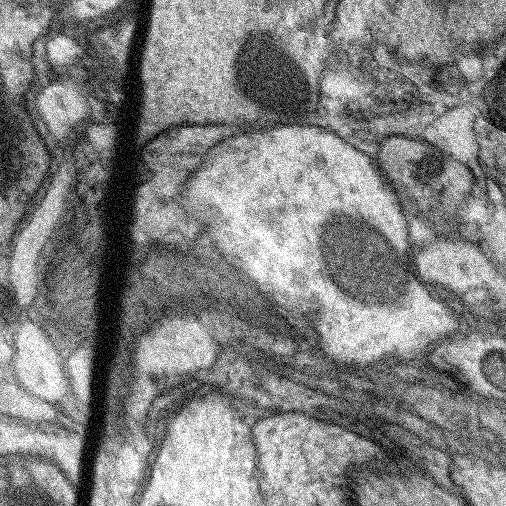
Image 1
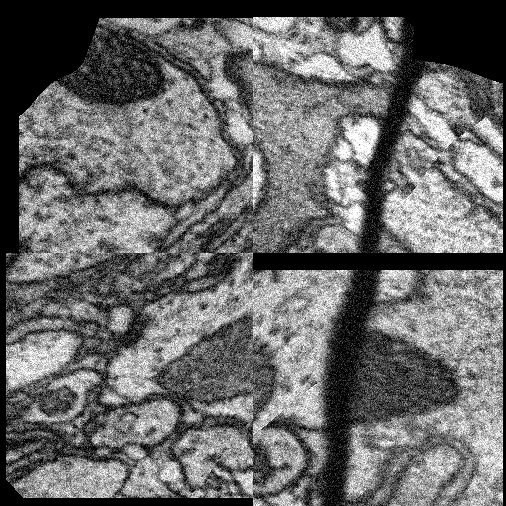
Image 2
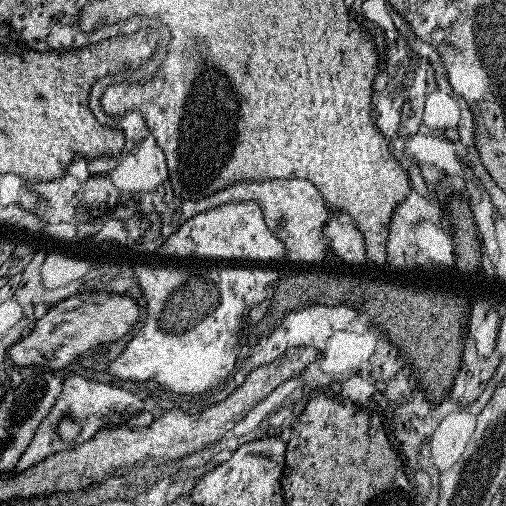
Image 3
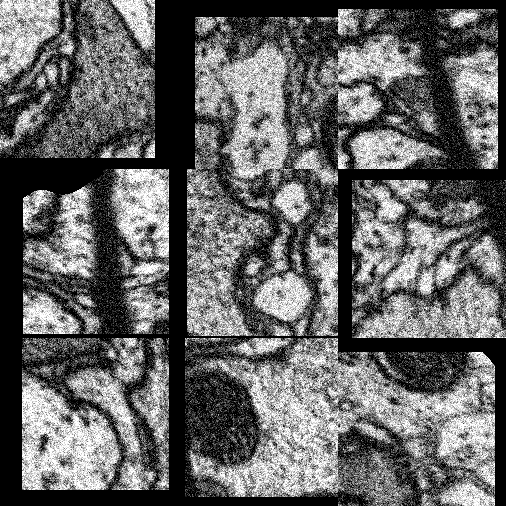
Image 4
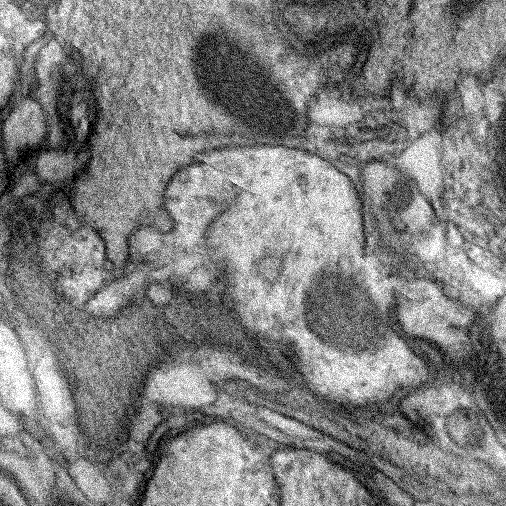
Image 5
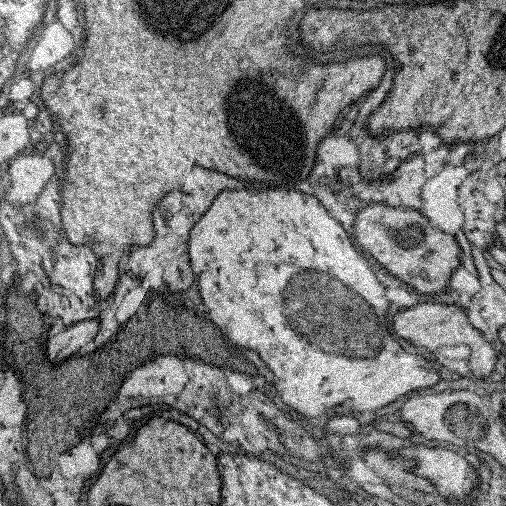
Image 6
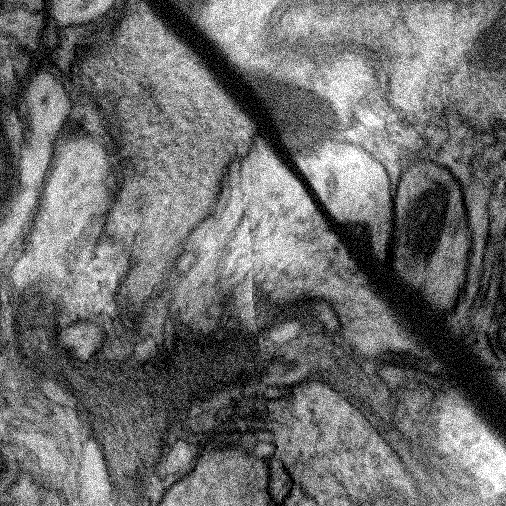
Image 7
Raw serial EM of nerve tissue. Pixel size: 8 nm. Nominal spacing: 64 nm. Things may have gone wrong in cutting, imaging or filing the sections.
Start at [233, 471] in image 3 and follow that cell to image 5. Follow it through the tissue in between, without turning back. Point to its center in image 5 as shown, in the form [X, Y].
[319, 502]

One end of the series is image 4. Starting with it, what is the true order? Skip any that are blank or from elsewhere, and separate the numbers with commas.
4, 7, 2, 6, 1, 5, 3

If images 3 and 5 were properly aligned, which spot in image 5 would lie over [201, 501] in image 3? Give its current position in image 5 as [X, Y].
[358, 497]

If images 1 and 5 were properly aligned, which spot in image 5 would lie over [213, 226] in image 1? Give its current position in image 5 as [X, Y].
[221, 278]

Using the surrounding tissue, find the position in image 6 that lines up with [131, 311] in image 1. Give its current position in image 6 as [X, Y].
[132, 341]

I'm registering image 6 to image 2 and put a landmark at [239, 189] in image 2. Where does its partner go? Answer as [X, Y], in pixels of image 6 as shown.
[172, 407]

